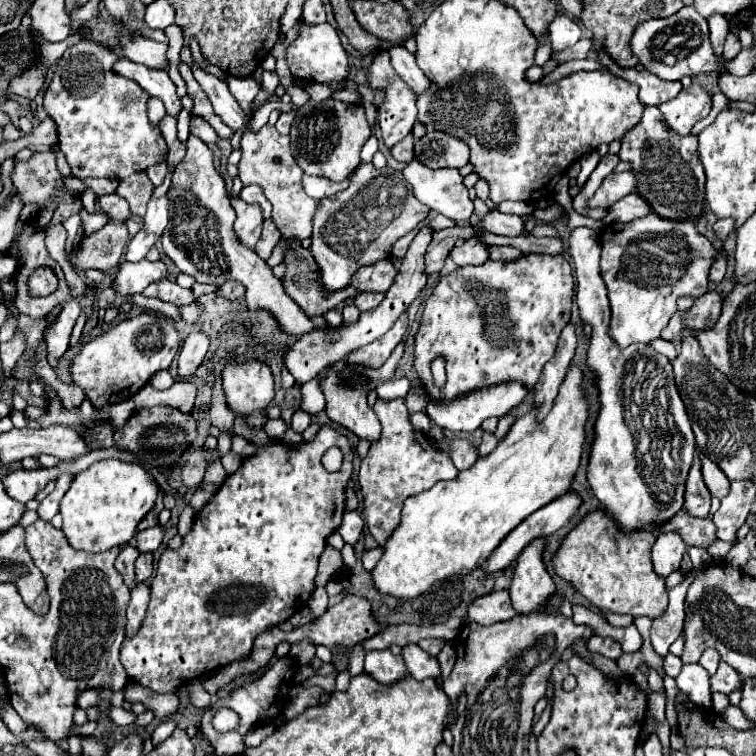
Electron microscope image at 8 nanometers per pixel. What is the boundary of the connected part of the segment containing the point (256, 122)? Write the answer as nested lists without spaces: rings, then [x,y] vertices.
[[[280,100],[276,102],[267,102],[253,113],[250,121],[251,130],[259,131],[264,125],[266,125],[269,119],[269,114],[275,109],[285,113],[291,112],[294,110],[294,105],[285,104]]]

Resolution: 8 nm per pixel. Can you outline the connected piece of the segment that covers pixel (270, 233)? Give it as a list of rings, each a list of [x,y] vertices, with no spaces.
[[[265,220],[265,222],[263,222],[263,234],[261,234],[261,238],[259,238],[257,246],[255,246],[255,252],[257,252],[263,260],[267,260],[267,258],[271,256],[273,248],[277,246],[279,238],[281,238],[281,232],[275,228],[273,220]]]

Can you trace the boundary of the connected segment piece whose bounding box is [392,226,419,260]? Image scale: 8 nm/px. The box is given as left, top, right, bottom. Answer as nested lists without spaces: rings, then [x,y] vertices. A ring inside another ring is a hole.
[[[419,226],[415,228],[415,230],[411,230],[411,232],[407,233],[403,238],[400,238],[393,246],[392,256],[395,259],[402,259],[402,256],[405,255],[410,242],[413,240],[414,236],[417,234],[417,230],[419,230]]]

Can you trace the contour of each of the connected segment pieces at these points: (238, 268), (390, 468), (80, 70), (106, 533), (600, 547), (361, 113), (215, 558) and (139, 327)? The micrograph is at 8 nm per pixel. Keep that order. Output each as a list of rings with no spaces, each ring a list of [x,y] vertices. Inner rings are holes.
[[[189,138],[185,158],[175,166],[169,190],[169,226],[163,230],[163,252],[179,266],[181,272],[193,276],[197,282],[221,286],[227,280],[237,280],[247,288],[247,306],[251,310],[269,310],[289,334],[301,336],[313,330],[313,322],[303,310],[285,294],[281,282],[273,276],[271,268],[249,248],[245,248],[235,232],[235,210],[227,198],[227,188],[221,174],[215,170],[211,148],[199,140]]]
[[[377,398],[373,410],[383,426],[383,432],[381,438],[375,440],[375,444],[371,444],[367,456],[361,460],[359,490],[363,494],[367,528],[371,536],[377,540],[377,544],[385,546],[387,538],[391,538],[393,530],[401,522],[403,502],[409,496],[429,490],[439,480],[455,478],[459,470],[453,466],[445,452],[433,446],[433,440],[427,434],[413,428],[403,400],[385,402]]]
[[[83,40],[83,56],[79,46],[65,50],[47,86],[43,108],[57,124],[59,148],[77,178],[123,180],[133,172],[147,170],[167,152],[159,128],[151,126],[147,118],[147,92],[113,70],[117,58],[109,48]]]
[[[99,460],[79,472],[61,500],[63,532],[75,550],[105,552],[113,546],[127,544],[137,524],[155,506],[159,484],[143,466],[123,460]]]
[[[595,510],[585,516],[585,520],[569,532],[557,550],[553,564],[555,572],[571,582],[591,604],[601,612],[631,614],[659,618],[667,610],[669,590],[665,586],[665,576],[659,576],[651,564],[651,548],[655,536],[649,532],[623,534],[615,522],[605,514],[605,510]]]
[[[335,98],[323,102],[307,102],[297,108],[291,124],[291,152],[299,168],[313,176],[325,176],[329,180],[345,180],[355,166],[361,164],[361,148],[371,136],[365,108],[347,104]]]
[[[323,424],[317,432],[317,436],[311,440],[311,442],[301,442],[301,444],[285,444],[281,440],[271,440],[267,446],[259,446],[257,448],[257,454],[255,456],[249,456],[243,460],[243,464],[239,466],[237,472],[229,474],[227,480],[221,484],[221,488],[215,492],[215,496],[205,504],[205,508],[201,512],[195,514],[195,522],[193,522],[193,528],[191,532],[183,538],[183,544],[181,548],[177,550],[165,550],[159,558],[159,564],[157,564],[157,574],[151,582],[151,602],[149,602],[149,608],[147,608],[147,616],[143,620],[143,626],[139,628],[137,636],[129,638],[123,642],[121,646],[121,662],[123,666],[127,668],[127,674],[131,680],[143,684],[143,686],[149,686],[149,688],[155,688],[157,692],[175,692],[177,686],[185,680],[191,680],[191,678],[197,678],[201,674],[207,674],[215,668],[221,668],[221,666],[227,666],[229,662],[233,660],[241,660],[243,656],[247,656],[253,648],[253,640],[265,632],[267,628],[271,626],[277,626],[285,620],[289,620],[295,612],[299,612],[303,606],[307,606],[313,590],[315,590],[315,570],[317,570],[317,560],[321,556],[321,552],[325,550],[325,540],[329,534],[333,534],[341,520],[343,520],[343,512],[345,512],[345,490],[347,490],[347,484],[351,480],[351,474],[353,474],[353,458],[355,458],[355,452],[353,452],[353,446],[349,444],[347,436],[343,436],[341,432],[337,432],[335,428],[331,428],[329,424]],[[331,446],[339,446],[345,454],[343,458],[343,466],[339,472],[327,472],[321,464],[321,458],[323,454],[331,448]]]
[[[141,314],[121,324],[109,328],[105,334],[99,334],[91,342],[87,342],[81,352],[73,358],[69,372],[77,386],[83,388],[85,396],[91,400],[95,408],[111,402],[129,400],[139,388],[143,388],[149,378],[159,372],[167,370],[177,354],[179,348],[179,334],[173,328],[173,322],[165,316],[157,314]],[[117,380],[129,386],[117,386]]]

